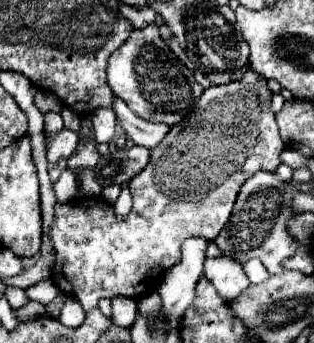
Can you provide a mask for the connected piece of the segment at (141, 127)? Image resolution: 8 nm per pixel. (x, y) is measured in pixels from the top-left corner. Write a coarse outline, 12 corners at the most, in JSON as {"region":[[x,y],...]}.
{"region":[[114,99],[118,123],[136,145],[154,149],[170,125],[134,117]]}

